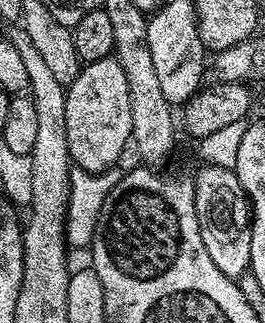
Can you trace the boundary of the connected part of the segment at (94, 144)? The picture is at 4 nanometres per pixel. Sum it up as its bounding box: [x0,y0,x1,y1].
[64,58,132,173]

